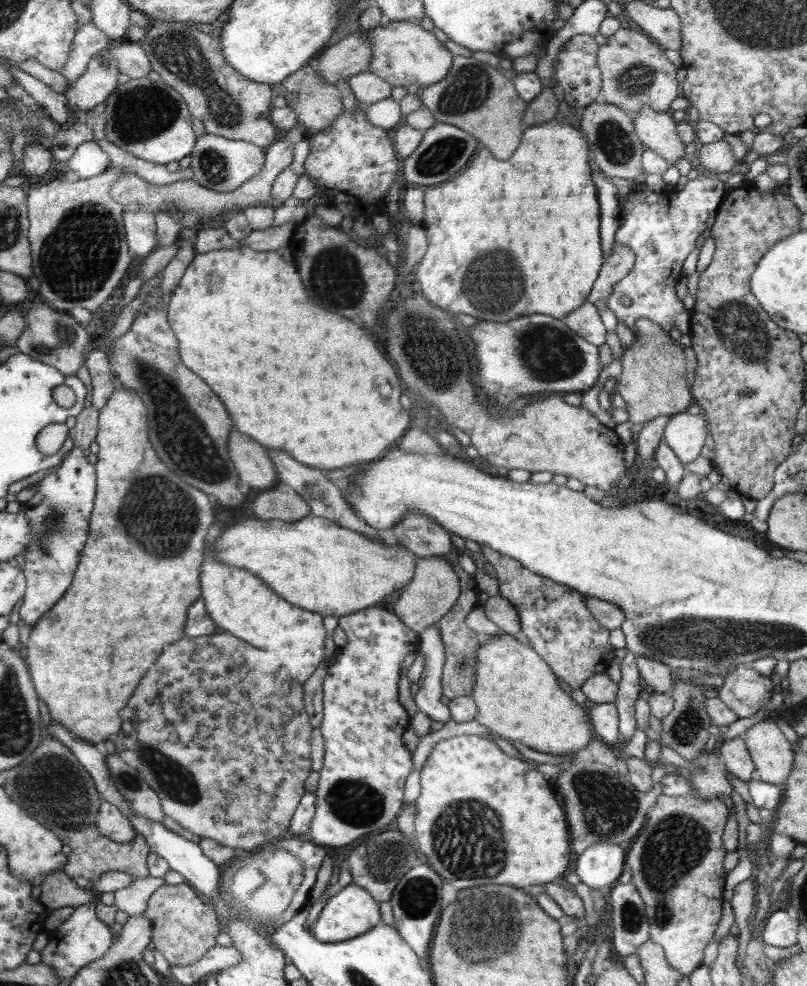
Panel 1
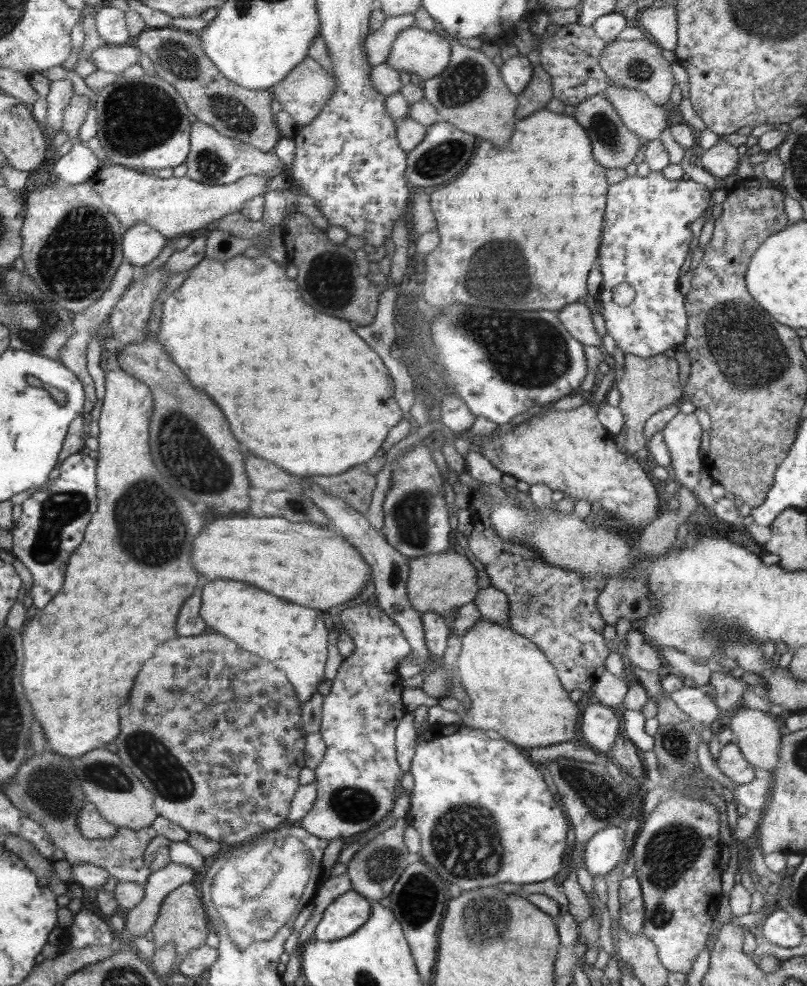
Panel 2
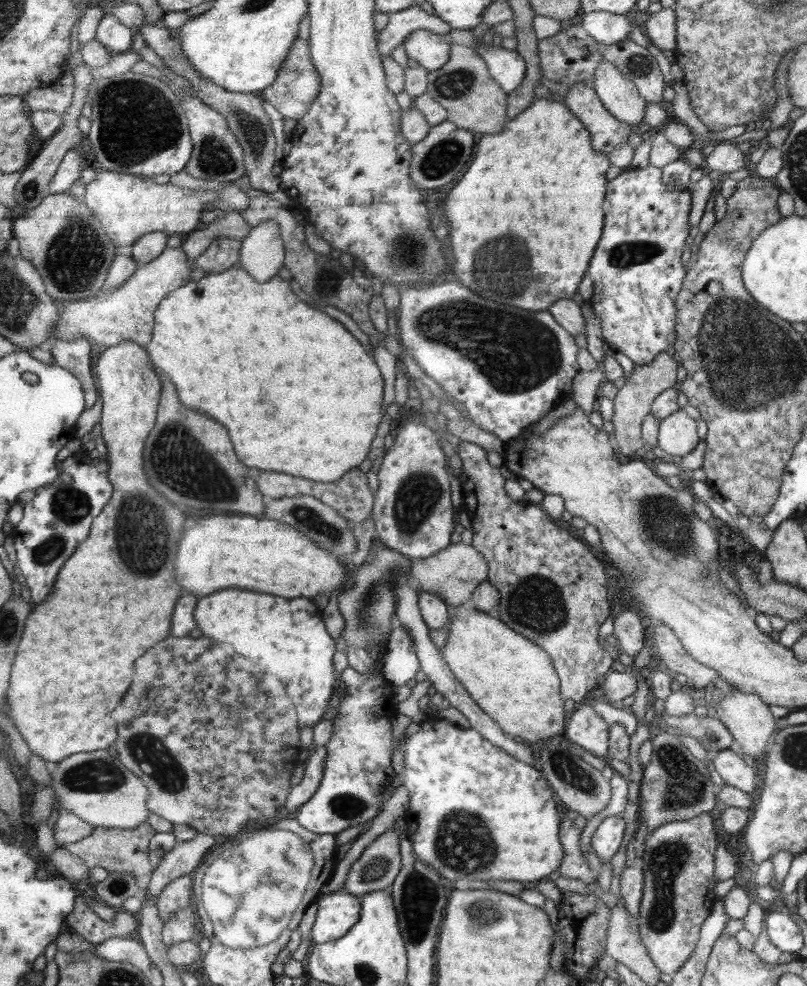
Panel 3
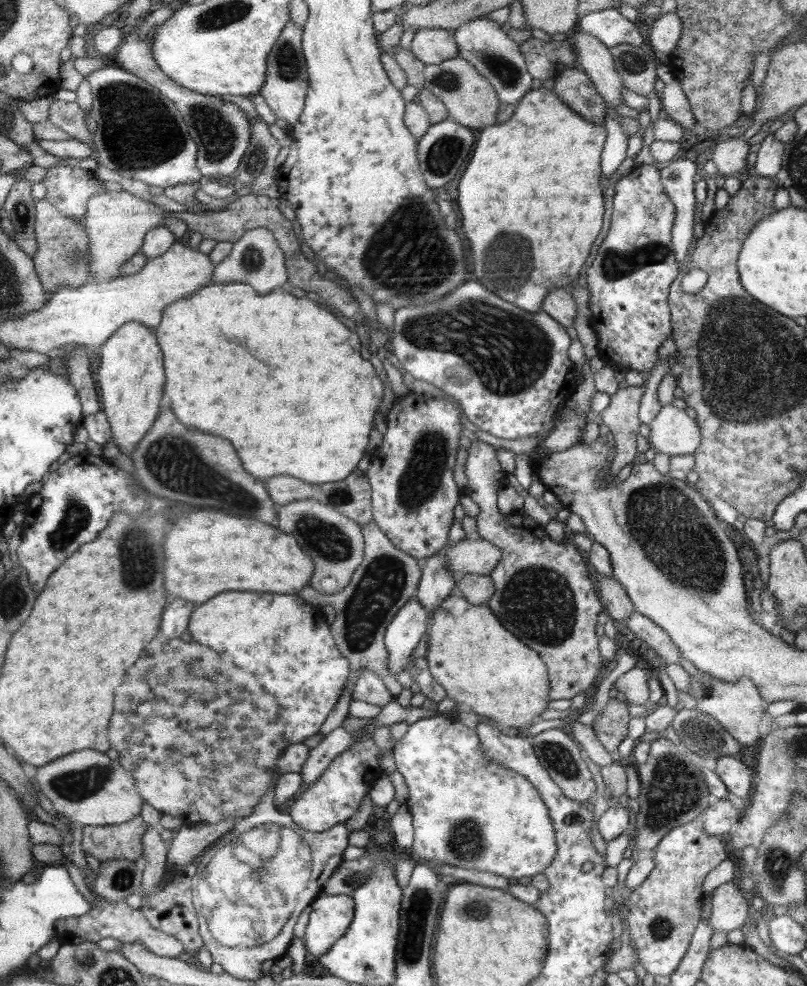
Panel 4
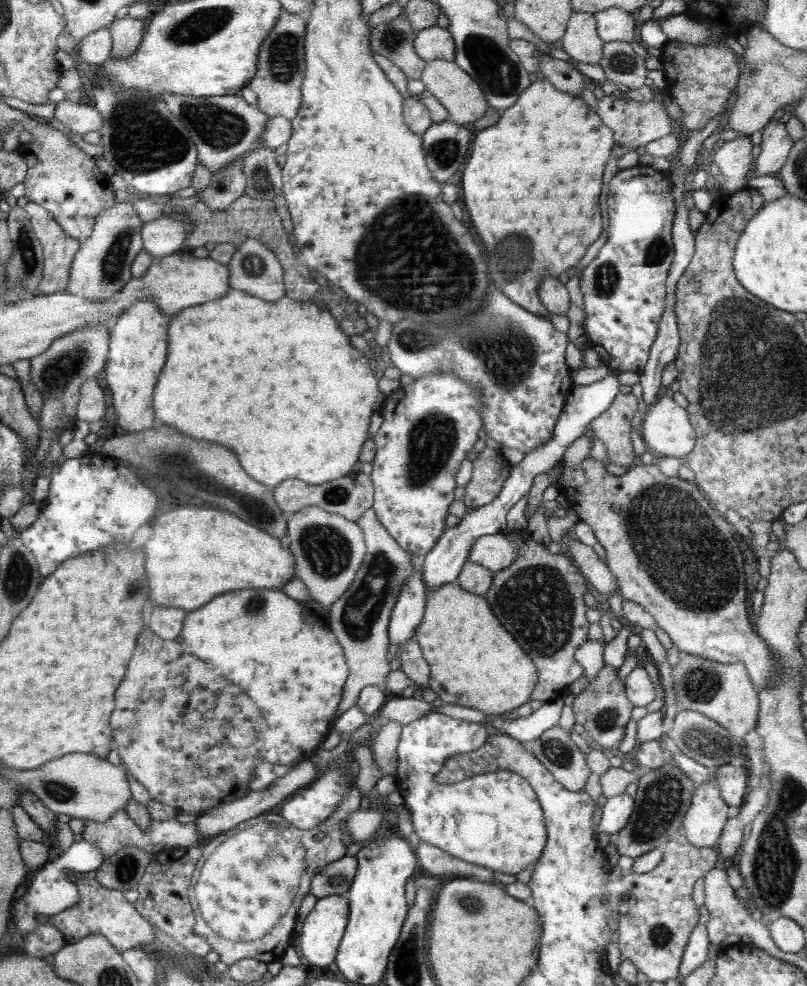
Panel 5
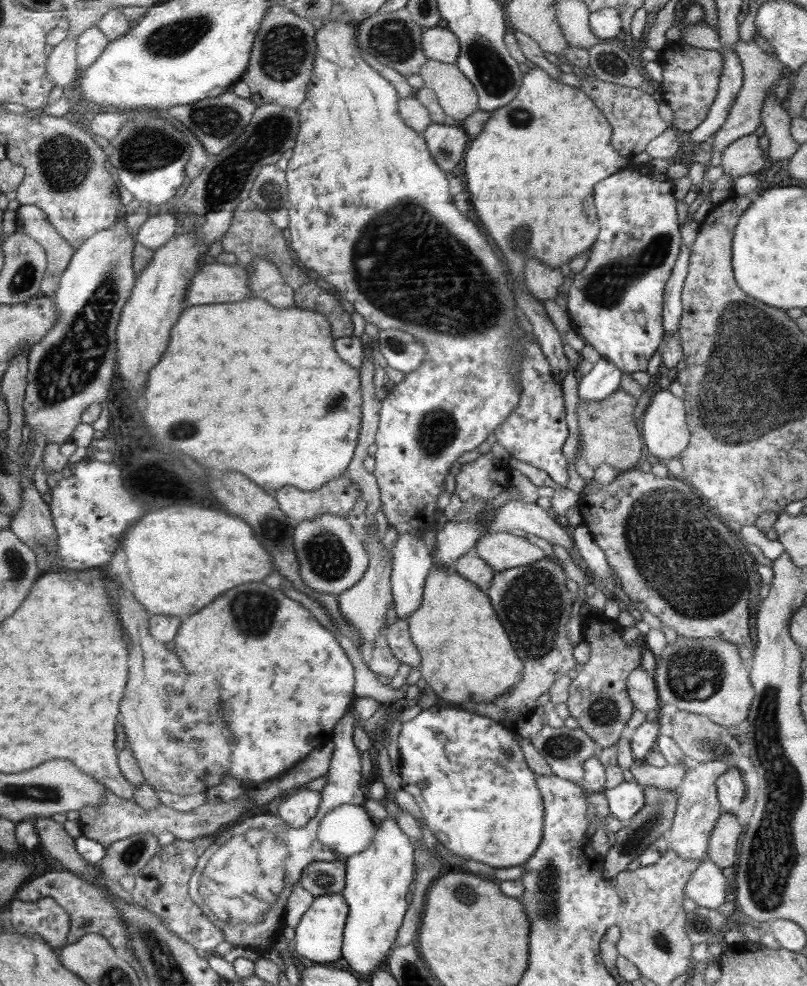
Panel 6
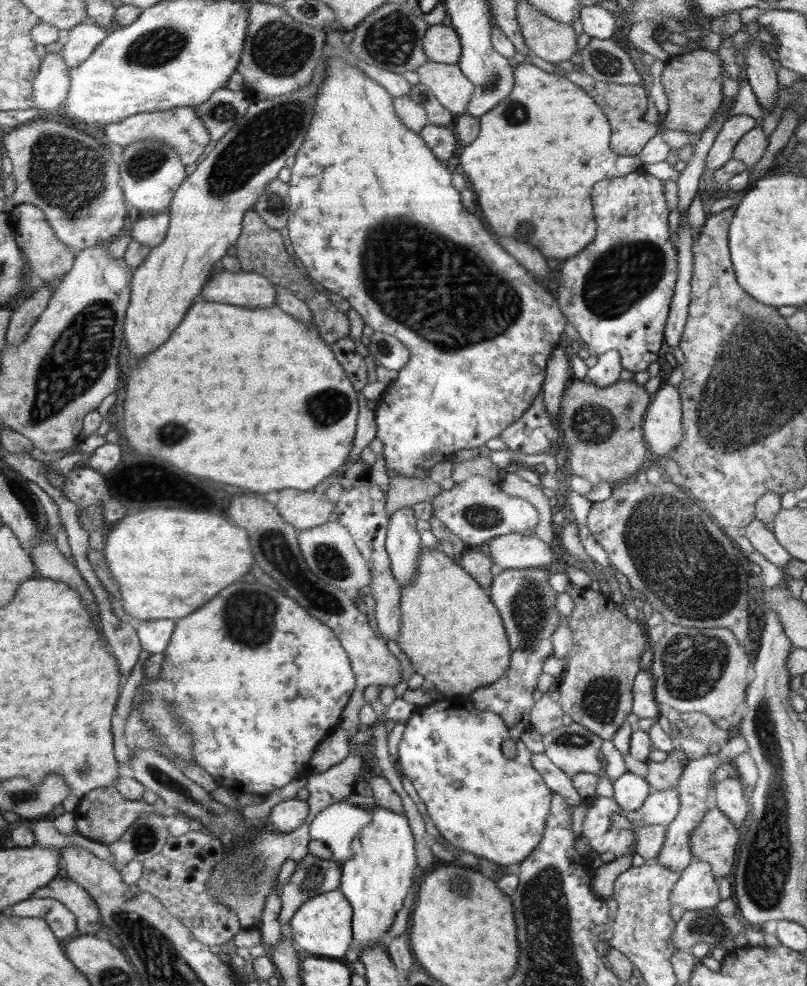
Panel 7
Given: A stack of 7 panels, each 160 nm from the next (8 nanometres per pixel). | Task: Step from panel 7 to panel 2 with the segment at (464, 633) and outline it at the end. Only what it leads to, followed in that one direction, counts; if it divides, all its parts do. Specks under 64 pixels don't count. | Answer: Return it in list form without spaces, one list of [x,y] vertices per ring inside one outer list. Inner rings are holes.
[[[481,618],[460,638],[460,644],[457,676],[471,700],[469,711],[461,715],[464,726],[495,730],[517,747],[578,741],[582,707],[570,699],[556,668],[534,642]]]

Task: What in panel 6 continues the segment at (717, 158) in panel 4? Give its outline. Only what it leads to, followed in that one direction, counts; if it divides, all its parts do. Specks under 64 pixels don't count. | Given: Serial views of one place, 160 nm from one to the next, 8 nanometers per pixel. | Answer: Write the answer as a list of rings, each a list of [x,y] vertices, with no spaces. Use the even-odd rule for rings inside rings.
[[[754,133],[743,136],[729,144],[722,156],[722,168],[725,174],[734,179],[745,174],[755,174],[762,171],[766,164],[766,153],[758,144],[759,137]]]

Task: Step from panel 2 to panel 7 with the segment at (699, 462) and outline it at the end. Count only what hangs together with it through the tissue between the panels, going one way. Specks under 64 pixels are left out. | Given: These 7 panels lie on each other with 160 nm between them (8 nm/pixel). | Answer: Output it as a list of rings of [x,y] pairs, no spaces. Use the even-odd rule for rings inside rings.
[[[664,381],[652,394],[643,420],[643,435],[650,450],[667,456],[684,438],[682,403],[678,389]]]

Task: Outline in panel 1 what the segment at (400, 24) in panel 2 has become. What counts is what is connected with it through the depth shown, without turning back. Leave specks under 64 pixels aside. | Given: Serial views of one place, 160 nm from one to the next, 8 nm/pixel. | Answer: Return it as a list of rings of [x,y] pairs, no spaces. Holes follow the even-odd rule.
[[[368,34],[348,35],[338,44],[323,50],[317,56],[319,66],[317,73],[324,83],[336,85],[340,80],[348,80],[369,68],[372,61],[372,45]]]

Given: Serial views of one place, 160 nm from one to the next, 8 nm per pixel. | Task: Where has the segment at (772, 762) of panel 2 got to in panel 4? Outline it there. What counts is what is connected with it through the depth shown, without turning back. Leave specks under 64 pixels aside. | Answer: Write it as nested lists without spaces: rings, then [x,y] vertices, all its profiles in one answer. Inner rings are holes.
[[[698,669],[696,675],[690,679],[692,693],[697,700],[697,710],[705,712],[715,718],[741,745],[750,746],[760,741],[762,736],[758,723],[766,704],[760,696],[756,685],[746,676],[741,676],[736,682],[728,682],[710,676],[707,672]]]

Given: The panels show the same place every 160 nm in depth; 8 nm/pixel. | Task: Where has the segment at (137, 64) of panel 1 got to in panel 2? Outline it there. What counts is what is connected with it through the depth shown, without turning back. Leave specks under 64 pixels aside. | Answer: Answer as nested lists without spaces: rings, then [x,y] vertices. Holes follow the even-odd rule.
[[[131,42],[126,45],[105,45],[91,55],[91,60],[102,72],[113,72],[120,77],[127,68],[138,63],[140,52]]]

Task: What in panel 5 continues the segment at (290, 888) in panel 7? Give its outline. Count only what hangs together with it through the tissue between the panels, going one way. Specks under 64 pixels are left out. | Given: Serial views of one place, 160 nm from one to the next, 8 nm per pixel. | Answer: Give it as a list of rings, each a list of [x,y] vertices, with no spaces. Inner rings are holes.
[[[344,855],[340,860],[335,860],[320,869],[316,876],[312,877],[310,893],[318,898],[330,895],[346,895],[351,887],[357,871],[357,860],[353,856]]]

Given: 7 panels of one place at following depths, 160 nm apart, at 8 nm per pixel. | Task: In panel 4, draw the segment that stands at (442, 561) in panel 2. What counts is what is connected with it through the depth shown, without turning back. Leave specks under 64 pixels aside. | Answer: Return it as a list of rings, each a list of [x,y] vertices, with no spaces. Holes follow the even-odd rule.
[[[477,537],[466,538],[444,548],[448,569],[458,579],[466,574],[490,575],[504,558],[500,548]]]

